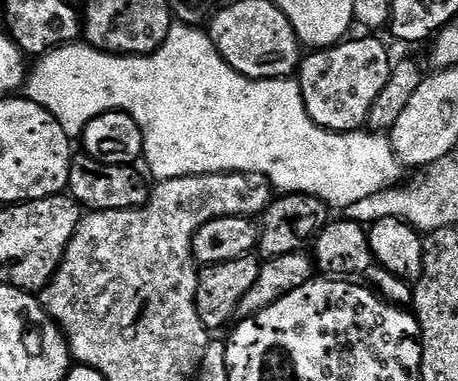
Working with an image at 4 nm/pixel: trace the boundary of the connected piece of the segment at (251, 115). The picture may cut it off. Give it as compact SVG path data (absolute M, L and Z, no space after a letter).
M182 23L172 24L165 43L156 53L146 55L120 55L118 53L103 53L100 49L94 49L86 43L73 45L62 45L60 49L53 49L50 53L43 54L30 66L25 78L25 96L27 100L45 107L52 115L59 120L65 135L72 139L82 138L85 127L93 119L97 119L103 113L127 113L141 127L143 136L143 157L151 168L150 176L159 181L168 181L174 177L196 177L202 173L260 173L271 182L276 190L283 193L308 193L319 197L327 205L342 211L361 199L369 199L369 195L382 193L388 187L395 187L400 184L399 156L393 151L390 136L370 131L356 131L353 133L330 133L327 129L321 129L305 111L305 103L301 99L299 82L295 79L256 81L239 74L225 61L215 49L211 41L210 32L193 25Z

